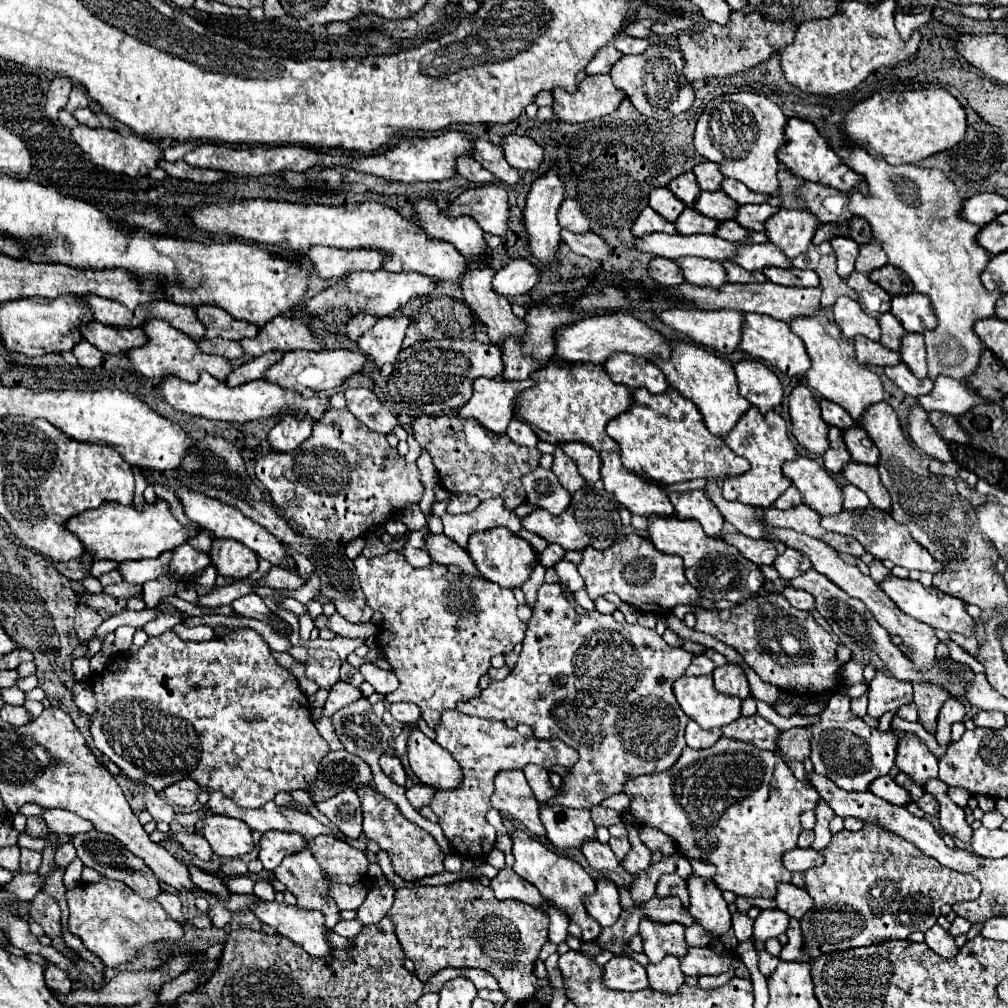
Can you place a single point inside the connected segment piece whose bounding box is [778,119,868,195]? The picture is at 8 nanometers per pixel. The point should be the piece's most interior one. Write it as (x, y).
(807, 154)

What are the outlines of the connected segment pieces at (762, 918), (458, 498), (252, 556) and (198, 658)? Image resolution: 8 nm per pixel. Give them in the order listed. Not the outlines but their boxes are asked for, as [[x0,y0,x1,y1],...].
[[754,909,790,941],[448,495,480,513],[210,539,258,579],[90,629,330,807]]

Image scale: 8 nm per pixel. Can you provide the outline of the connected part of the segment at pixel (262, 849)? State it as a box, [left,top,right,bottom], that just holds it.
[258,831,308,871]

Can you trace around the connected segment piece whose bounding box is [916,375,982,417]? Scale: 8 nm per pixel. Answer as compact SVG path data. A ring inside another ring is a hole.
M936 377L934 379L934 389L928 395L922 395L916 399L918 405L922 405L926 411L942 411L950 415L962 415L970 405L978 405L982 401L980 397L974 397L962 381L952 379L952 377Z

